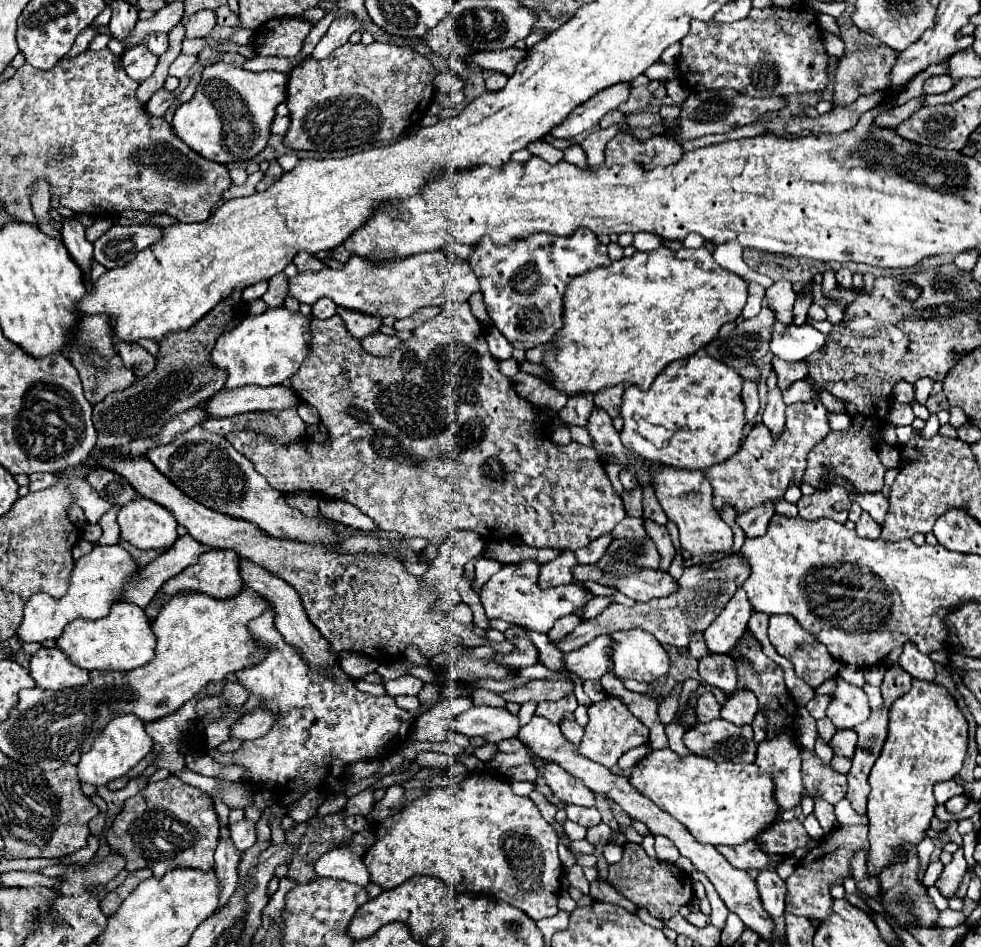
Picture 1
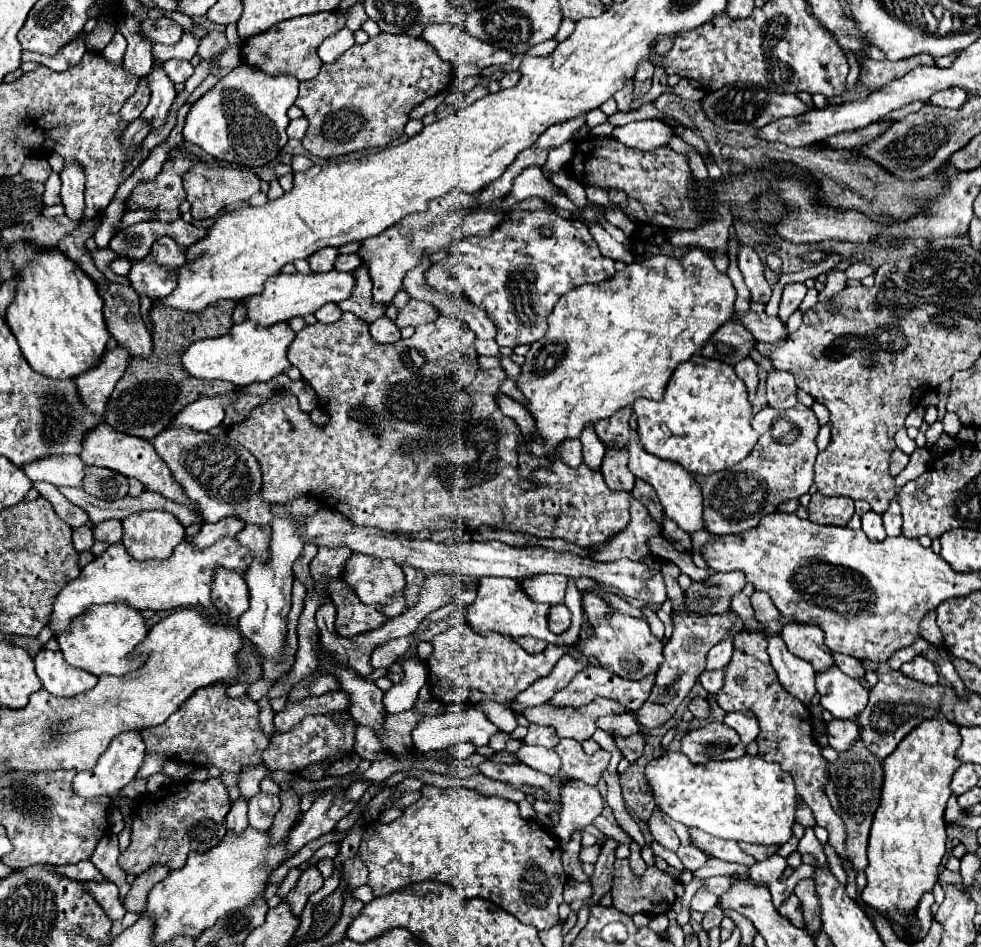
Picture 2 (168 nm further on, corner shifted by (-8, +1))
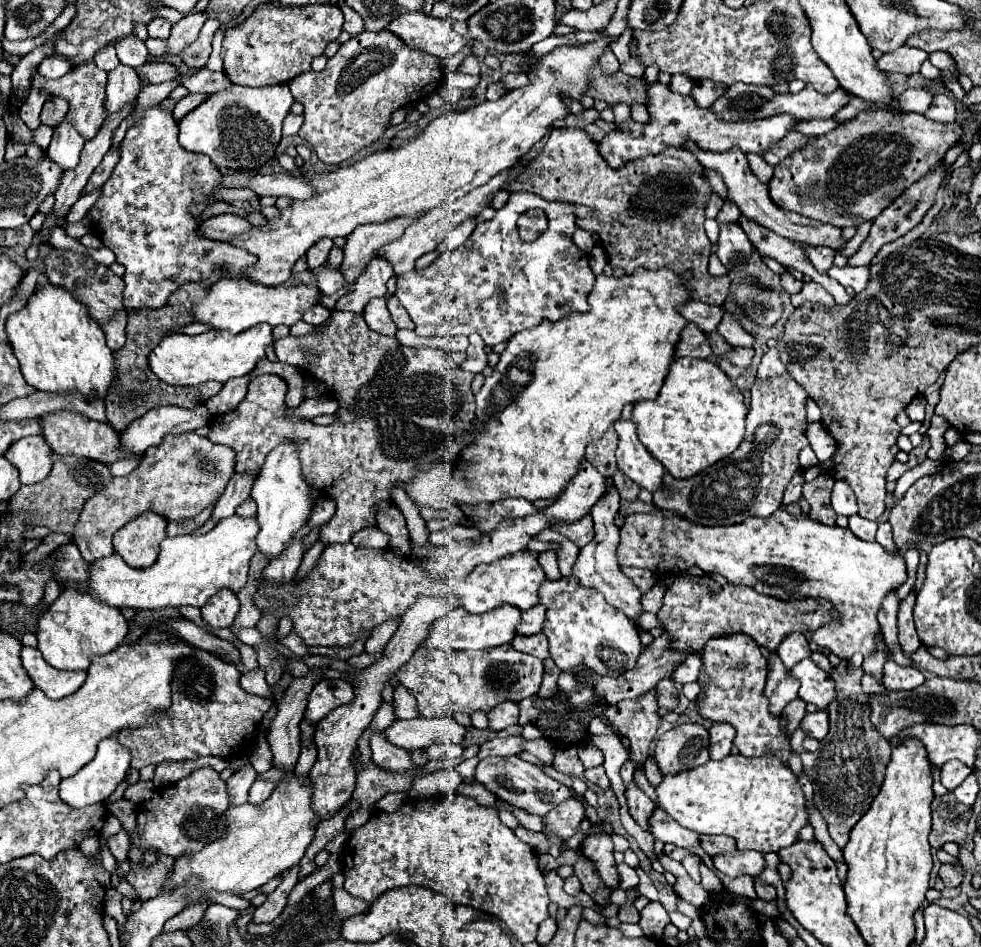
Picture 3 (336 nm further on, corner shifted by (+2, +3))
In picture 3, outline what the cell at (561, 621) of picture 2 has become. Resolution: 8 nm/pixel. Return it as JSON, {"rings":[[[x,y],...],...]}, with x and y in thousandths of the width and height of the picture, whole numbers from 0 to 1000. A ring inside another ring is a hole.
{"rings":[[[548,638],[536,646],[532,646],[532,655],[526,663],[526,669],[528,672],[542,672],[542,669],[548,669],[550,663],[555,659],[555,642],[550,642]]]}

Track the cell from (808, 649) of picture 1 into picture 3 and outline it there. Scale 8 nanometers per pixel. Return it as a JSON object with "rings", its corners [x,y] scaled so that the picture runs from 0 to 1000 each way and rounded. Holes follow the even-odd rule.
{"rings":[[[820,669],[803,672],[791,688],[793,688],[793,693],[801,705],[811,703],[820,695],[826,695],[826,682],[824,682],[824,676]]]}

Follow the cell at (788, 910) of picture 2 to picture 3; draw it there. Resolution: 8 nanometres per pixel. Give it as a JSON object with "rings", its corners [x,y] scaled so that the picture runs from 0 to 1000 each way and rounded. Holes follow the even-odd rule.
{"rings":[[[769,927],[769,940],[771,940],[773,948],[777,948],[777,950],[781,950],[781,952],[791,950],[791,940],[789,940],[785,933],[781,933],[781,931],[773,929],[773,927]]]}

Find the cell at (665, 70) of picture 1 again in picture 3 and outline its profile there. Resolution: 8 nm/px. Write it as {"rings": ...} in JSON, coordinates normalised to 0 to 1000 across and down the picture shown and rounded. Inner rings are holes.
{"rings":[[[636,34],[630,42],[626,42],[624,46],[622,46],[622,51],[624,51],[624,55],[626,55],[626,59],[630,61],[630,65],[640,65],[642,63],[642,42],[644,42],[644,34]]]}

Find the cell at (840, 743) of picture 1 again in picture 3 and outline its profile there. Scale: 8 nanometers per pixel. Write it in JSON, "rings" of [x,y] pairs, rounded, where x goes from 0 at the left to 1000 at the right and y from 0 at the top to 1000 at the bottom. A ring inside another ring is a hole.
{"rings":[[[834,750],[830,754],[822,752],[818,762],[815,762],[815,769],[820,771],[822,777],[838,781],[844,775],[844,754],[840,750]]]}

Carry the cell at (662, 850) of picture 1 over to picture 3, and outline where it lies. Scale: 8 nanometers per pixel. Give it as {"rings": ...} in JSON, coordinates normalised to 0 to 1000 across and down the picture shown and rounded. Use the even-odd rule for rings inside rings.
{"rings":[[[642,826],[638,832],[640,832],[640,834],[636,836],[636,841],[638,841],[638,845],[640,845],[642,862],[644,862],[656,876],[661,876],[661,862],[665,862],[665,855],[667,855],[665,845],[663,845],[646,826]]]}

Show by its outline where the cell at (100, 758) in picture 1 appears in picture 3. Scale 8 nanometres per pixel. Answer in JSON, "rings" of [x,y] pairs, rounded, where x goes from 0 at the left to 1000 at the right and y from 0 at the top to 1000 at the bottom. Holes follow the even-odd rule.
{"rings":[[[108,779],[100,786],[100,794],[94,805],[90,805],[75,819],[65,822],[61,826],[61,843],[73,853],[86,853],[98,847],[106,847],[118,834],[118,830],[126,824],[130,811],[133,811],[133,794],[126,788],[122,788],[118,779]]]}

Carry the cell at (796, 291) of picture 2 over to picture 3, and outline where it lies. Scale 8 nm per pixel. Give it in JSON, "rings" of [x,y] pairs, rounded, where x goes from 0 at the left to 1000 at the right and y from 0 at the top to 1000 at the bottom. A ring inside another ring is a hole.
{"rings":[[[797,289],[795,291],[795,302],[797,302],[797,306],[801,306],[803,310],[811,310],[811,308],[815,308],[818,306],[818,296],[811,296],[809,291],[805,291],[805,289]]]}

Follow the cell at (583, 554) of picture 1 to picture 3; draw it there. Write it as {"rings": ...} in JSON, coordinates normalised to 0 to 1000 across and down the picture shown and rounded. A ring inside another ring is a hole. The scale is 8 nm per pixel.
{"rings":[[[799,536],[791,539],[785,547],[762,547],[754,553],[748,553],[748,555],[716,555],[716,553],[705,553],[705,549],[701,547],[695,547],[691,545],[689,541],[685,539],[667,539],[665,543],[642,543],[638,545],[638,551],[636,555],[632,558],[632,577],[630,577],[630,596],[632,598],[650,598],[650,600],[659,600],[663,604],[667,604],[671,610],[673,610],[673,604],[681,604],[685,600],[685,596],[691,600],[691,602],[701,602],[703,598],[712,598],[718,606],[734,606],[738,608],[742,615],[746,617],[758,617],[758,619],[765,619],[769,621],[771,625],[775,627],[781,627],[781,629],[789,629],[789,631],[795,631],[795,634],[818,634],[822,629],[828,629],[828,631],[840,631],[840,634],[846,634],[850,638],[850,642],[856,646],[858,655],[856,657],[850,657],[850,659],[844,659],[840,663],[836,663],[828,676],[834,680],[834,682],[842,682],[848,691],[852,691],[856,697],[862,697],[862,695],[869,695],[869,691],[877,688],[881,693],[889,691],[891,684],[893,684],[893,669],[899,672],[897,667],[897,659],[893,655],[893,646],[901,634],[901,629],[909,623],[913,623],[917,617],[922,617],[924,612],[924,596],[922,596],[922,587],[905,587],[905,583],[901,583],[901,579],[897,579],[897,574],[893,572],[879,572],[877,568],[873,568],[864,558],[856,558],[856,555],[840,555],[836,551],[830,551],[826,549],[824,545],[807,545],[803,543]]]}

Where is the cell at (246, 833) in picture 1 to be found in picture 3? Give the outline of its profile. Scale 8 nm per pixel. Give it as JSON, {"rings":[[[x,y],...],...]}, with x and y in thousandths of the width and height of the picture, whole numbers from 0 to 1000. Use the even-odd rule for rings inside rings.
{"rings":[[[259,824],[259,828],[257,828],[257,832],[255,832],[255,841],[253,841],[253,847],[255,849],[267,849],[275,838],[277,838],[277,834],[281,832],[281,828],[279,826],[275,826],[275,824]]]}

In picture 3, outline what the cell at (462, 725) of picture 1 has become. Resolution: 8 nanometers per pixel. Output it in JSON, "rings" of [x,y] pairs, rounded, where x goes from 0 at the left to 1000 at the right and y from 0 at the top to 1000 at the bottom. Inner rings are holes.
{"rings":[[[422,758],[422,760],[402,760],[393,771],[391,779],[412,792],[432,792],[446,784],[471,786],[475,769],[469,767],[463,758]]]}

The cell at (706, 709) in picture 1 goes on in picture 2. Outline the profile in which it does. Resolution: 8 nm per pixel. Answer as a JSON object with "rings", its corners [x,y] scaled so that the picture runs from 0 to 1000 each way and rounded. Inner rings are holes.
{"rings":[[[720,737],[703,739],[701,750],[707,754],[707,758],[724,758],[724,743],[722,743]]]}

